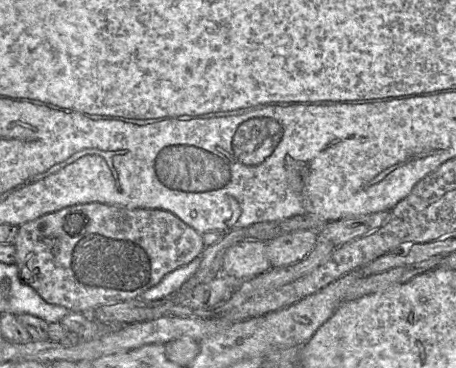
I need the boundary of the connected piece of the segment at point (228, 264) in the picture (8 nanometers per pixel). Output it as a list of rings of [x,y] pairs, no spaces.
[[[244,240],[227,250],[222,273],[235,278],[252,278],[269,271],[271,263],[266,256],[266,243]]]

